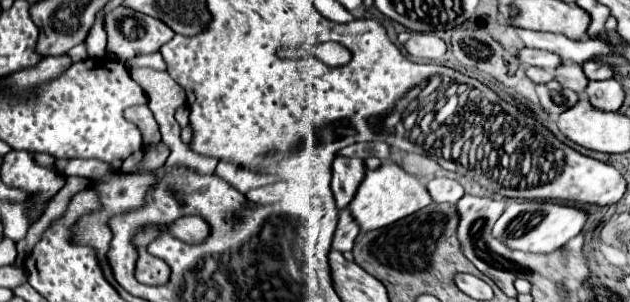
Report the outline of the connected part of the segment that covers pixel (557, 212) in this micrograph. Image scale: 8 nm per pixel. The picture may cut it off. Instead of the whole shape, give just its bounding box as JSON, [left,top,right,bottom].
[492,201,586,253]

